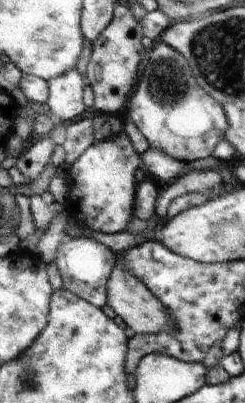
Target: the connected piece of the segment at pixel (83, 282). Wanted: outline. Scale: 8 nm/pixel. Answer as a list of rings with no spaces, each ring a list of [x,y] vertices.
[[[78,237],[73,238],[61,247],[55,262],[63,275],[65,289],[69,289],[71,293],[78,294],[79,297],[85,298],[86,301],[99,308],[108,305],[108,284],[115,267],[120,263],[118,253],[97,239]]]

